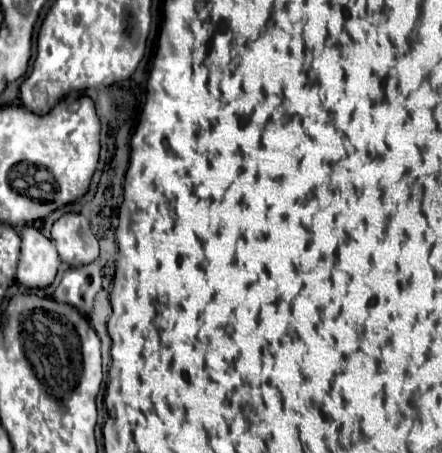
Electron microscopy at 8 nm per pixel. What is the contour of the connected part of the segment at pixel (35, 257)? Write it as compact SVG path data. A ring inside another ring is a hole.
M24 224L20 228L22 248L18 262L18 280L26 288L44 288L52 284L60 266L60 256L52 246L52 240L44 236L36 224Z

